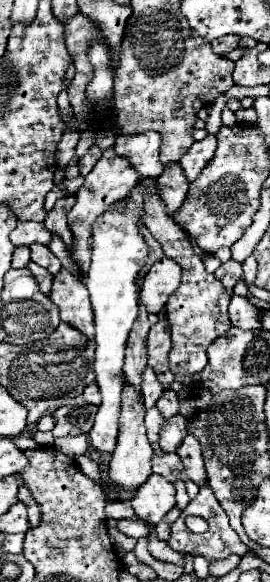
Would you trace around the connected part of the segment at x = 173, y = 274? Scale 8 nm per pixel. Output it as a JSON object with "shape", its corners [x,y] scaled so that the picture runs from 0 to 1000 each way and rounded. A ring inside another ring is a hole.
{"shape":[[[622,442],[578,448],[533,476],[533,493],[519,500],[526,521],[556,538],[593,538],[622,517],[622,510],[667,490],[667,455]]]}

